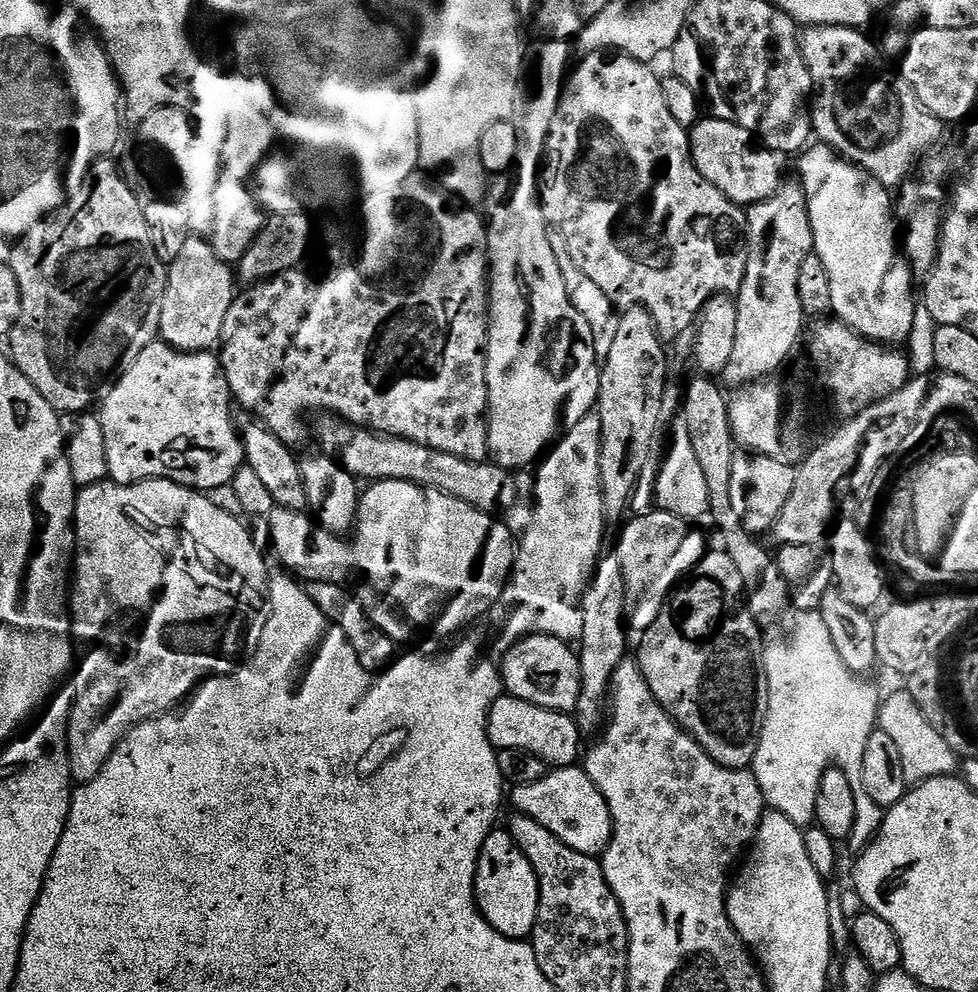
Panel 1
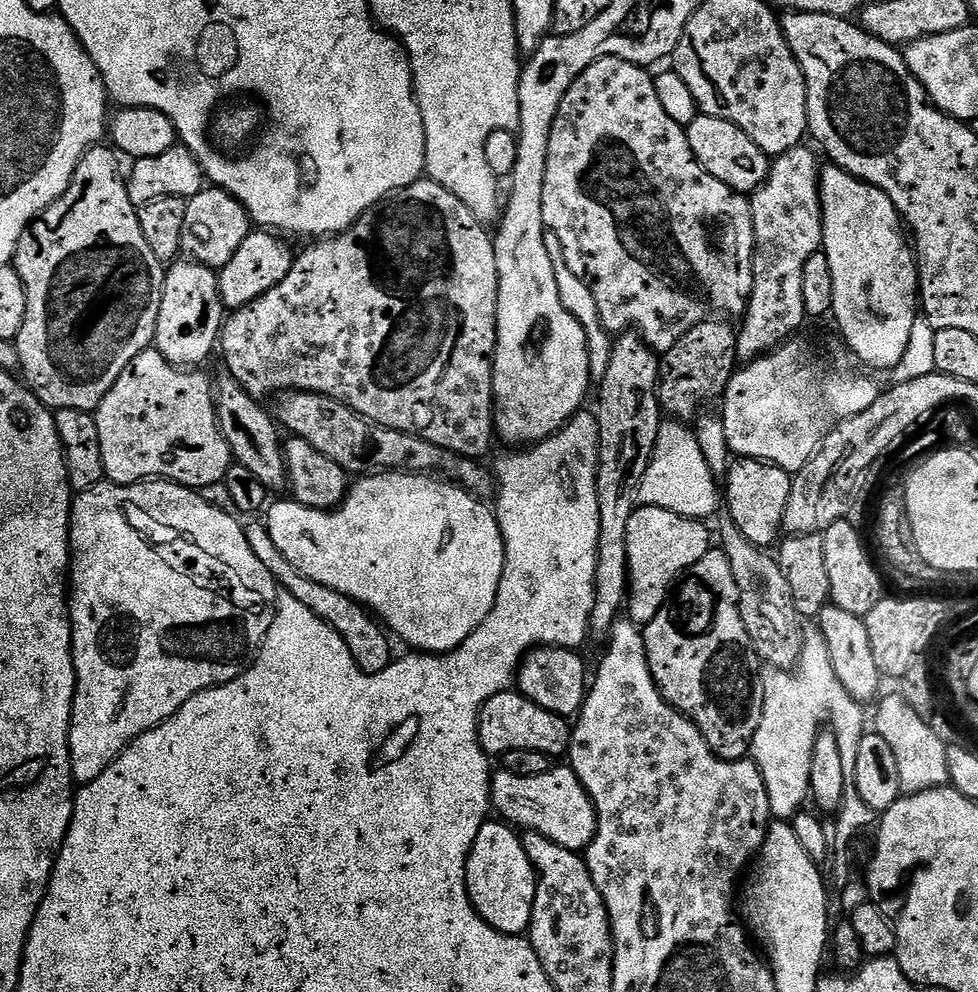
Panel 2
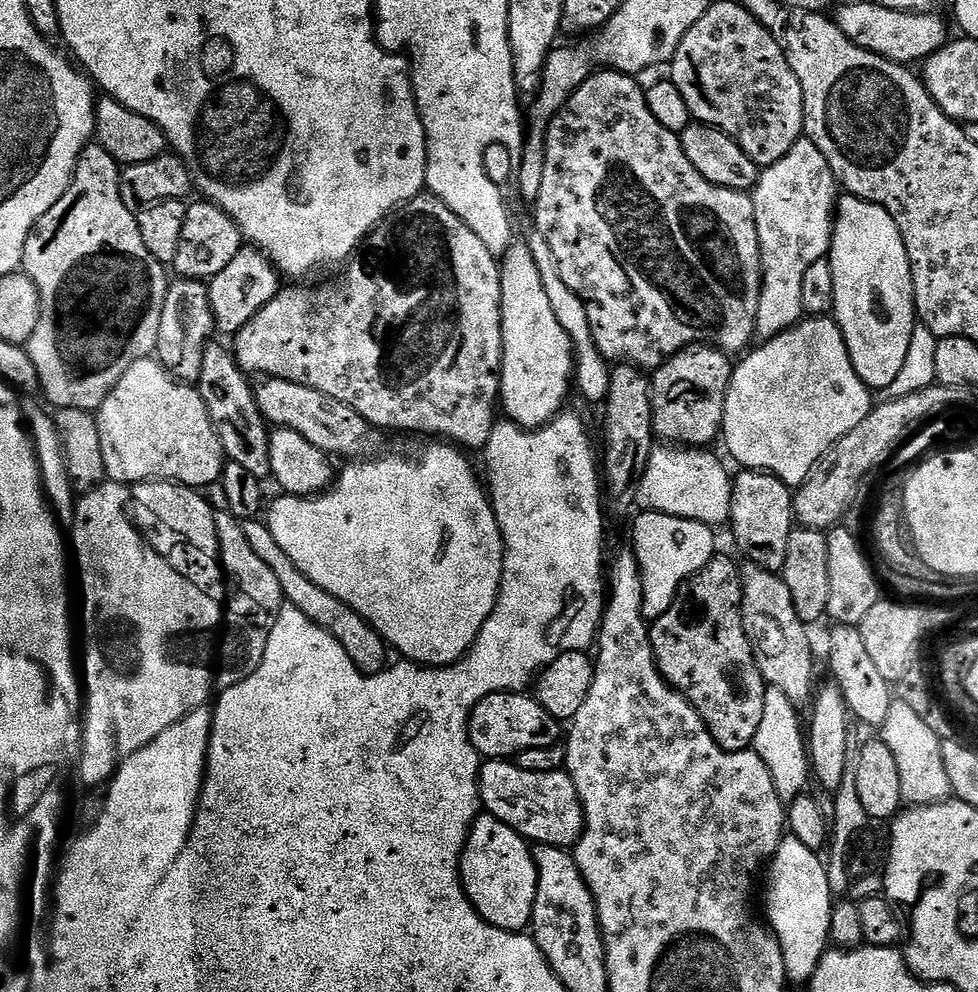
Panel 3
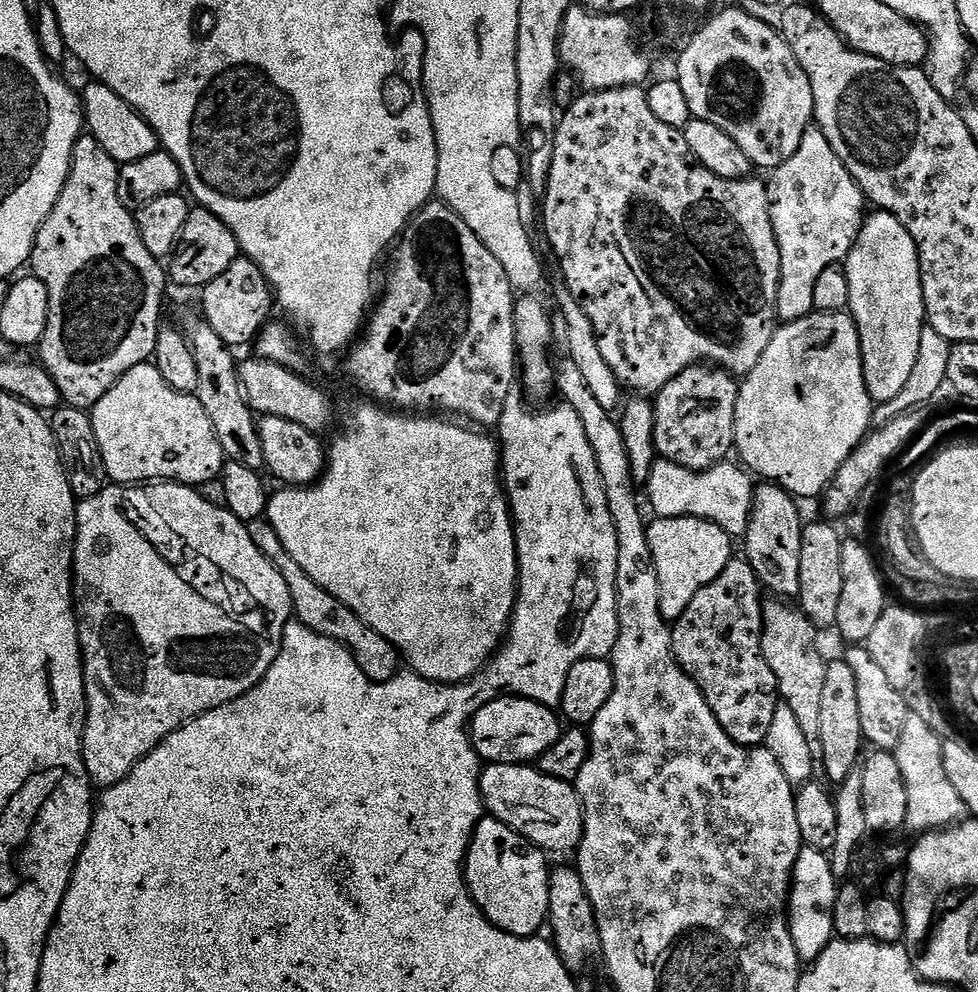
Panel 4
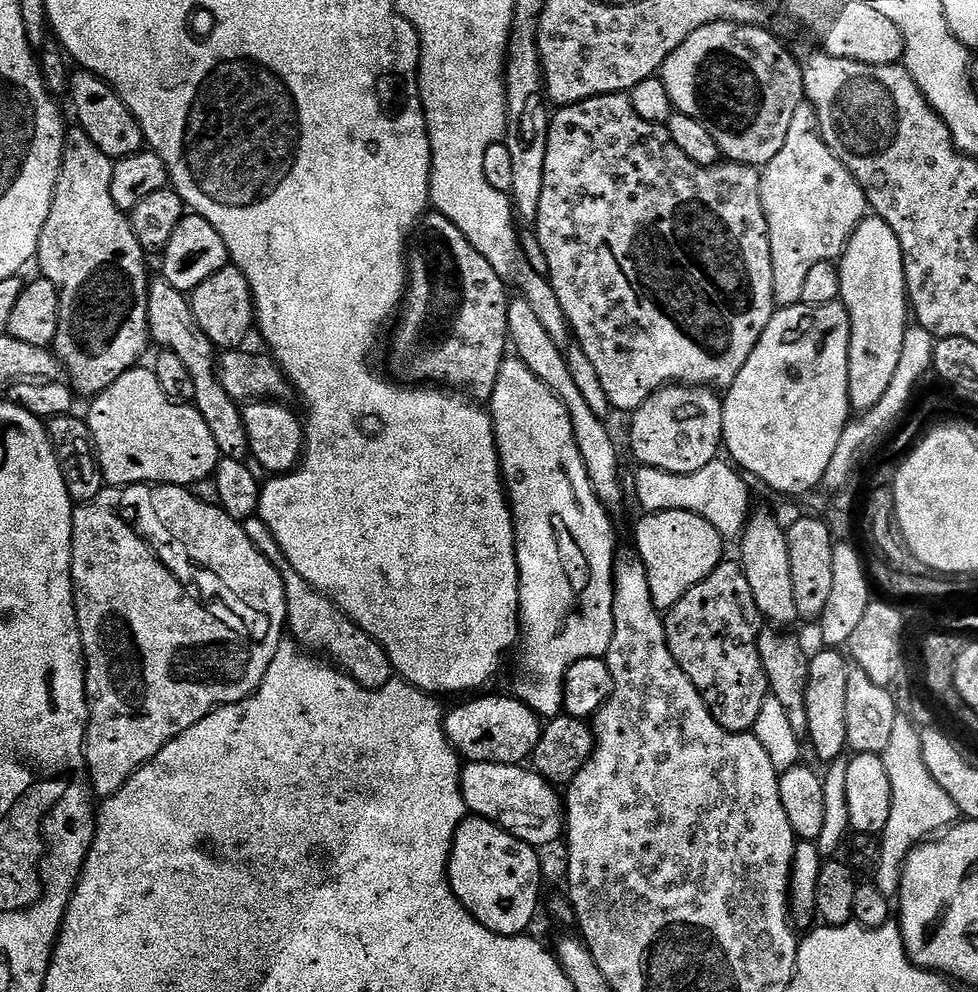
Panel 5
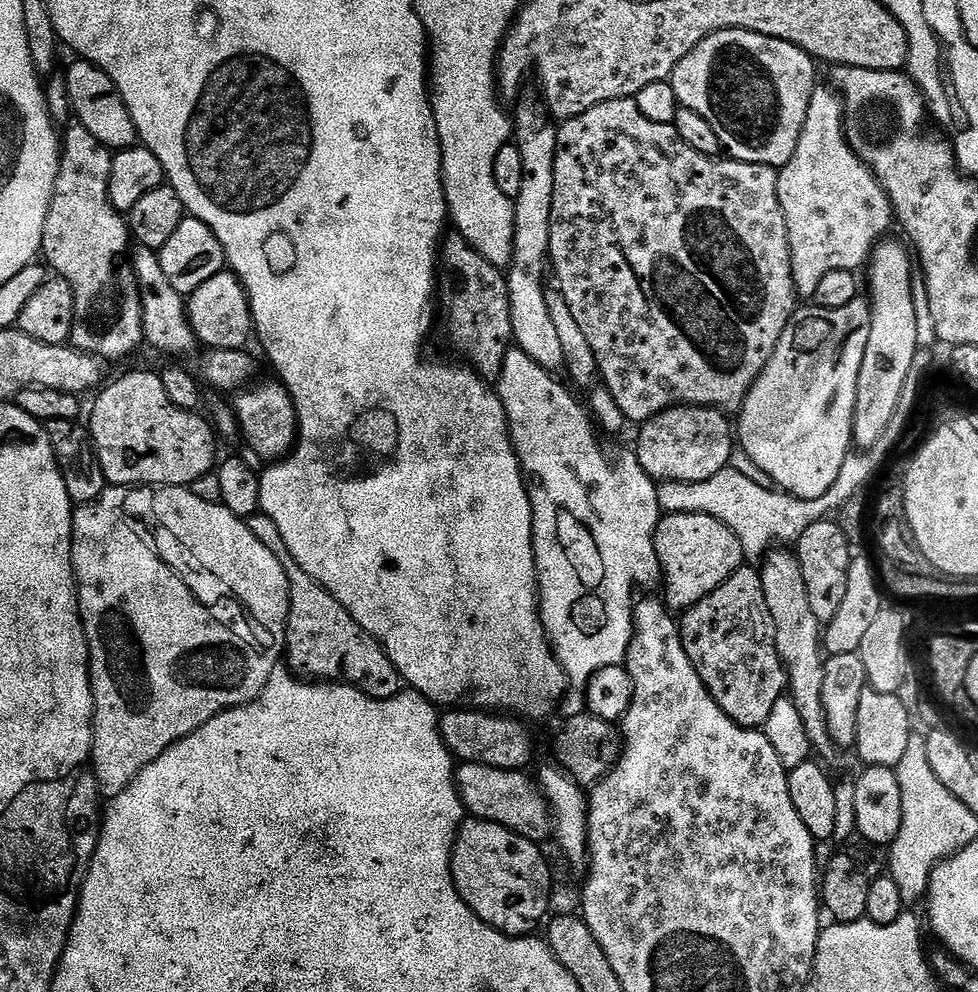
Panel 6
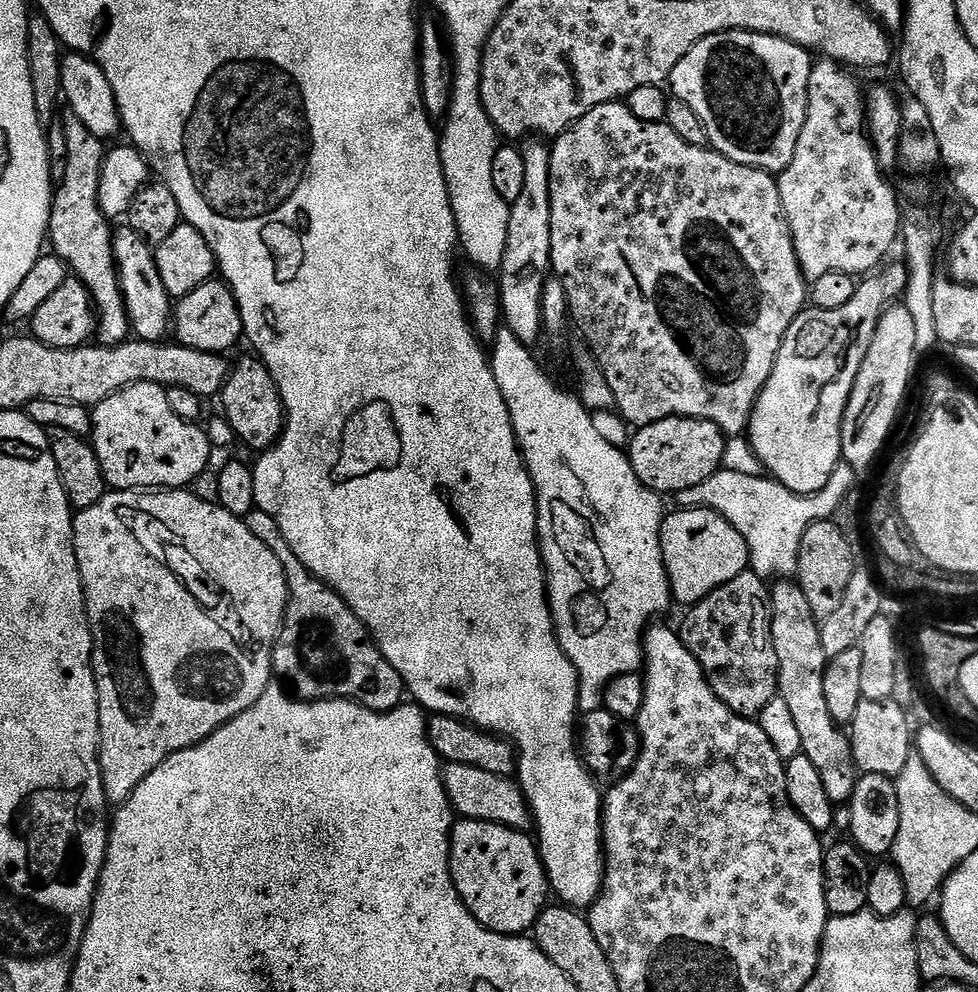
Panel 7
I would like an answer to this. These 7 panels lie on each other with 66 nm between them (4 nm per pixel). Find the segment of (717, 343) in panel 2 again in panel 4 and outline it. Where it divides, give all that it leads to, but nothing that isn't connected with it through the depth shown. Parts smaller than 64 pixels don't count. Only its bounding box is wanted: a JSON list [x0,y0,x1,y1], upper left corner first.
[650,366,737,472]

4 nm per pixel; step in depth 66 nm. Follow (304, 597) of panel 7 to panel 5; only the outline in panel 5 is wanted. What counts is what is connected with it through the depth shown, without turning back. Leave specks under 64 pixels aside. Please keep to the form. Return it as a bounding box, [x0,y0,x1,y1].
[243,518,394,690]

